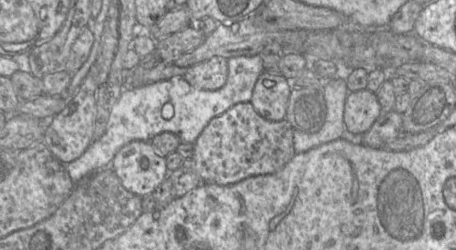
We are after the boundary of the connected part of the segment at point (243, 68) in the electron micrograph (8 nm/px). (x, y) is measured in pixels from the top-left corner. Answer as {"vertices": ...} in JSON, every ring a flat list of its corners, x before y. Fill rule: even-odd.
{"vertices":[[262,55,236,56,227,61,228,78,225,85,218,90,197,89,183,76,137,88,125,88,111,110,107,130,102,137,92,142,81,157,64,164,72,182,77,184,87,175,109,167,117,152,132,141,151,142,155,136,171,132,179,136,181,143,194,144,212,118,238,103,250,101,255,83,264,72],[165,103,172,104,174,108,174,115,169,120,161,115]]}

